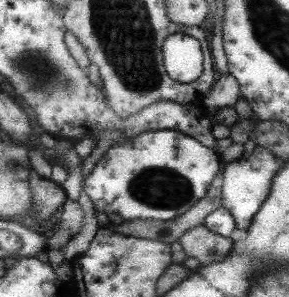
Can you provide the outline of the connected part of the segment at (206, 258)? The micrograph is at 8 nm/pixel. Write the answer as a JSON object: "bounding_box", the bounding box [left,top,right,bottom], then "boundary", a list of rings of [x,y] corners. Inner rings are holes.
{"bounding_box":[179,225,234,268],"boundary":[[[204,225],[187,230],[179,242],[186,255],[197,259],[203,268],[222,263],[234,247],[232,238],[213,233]]]}

